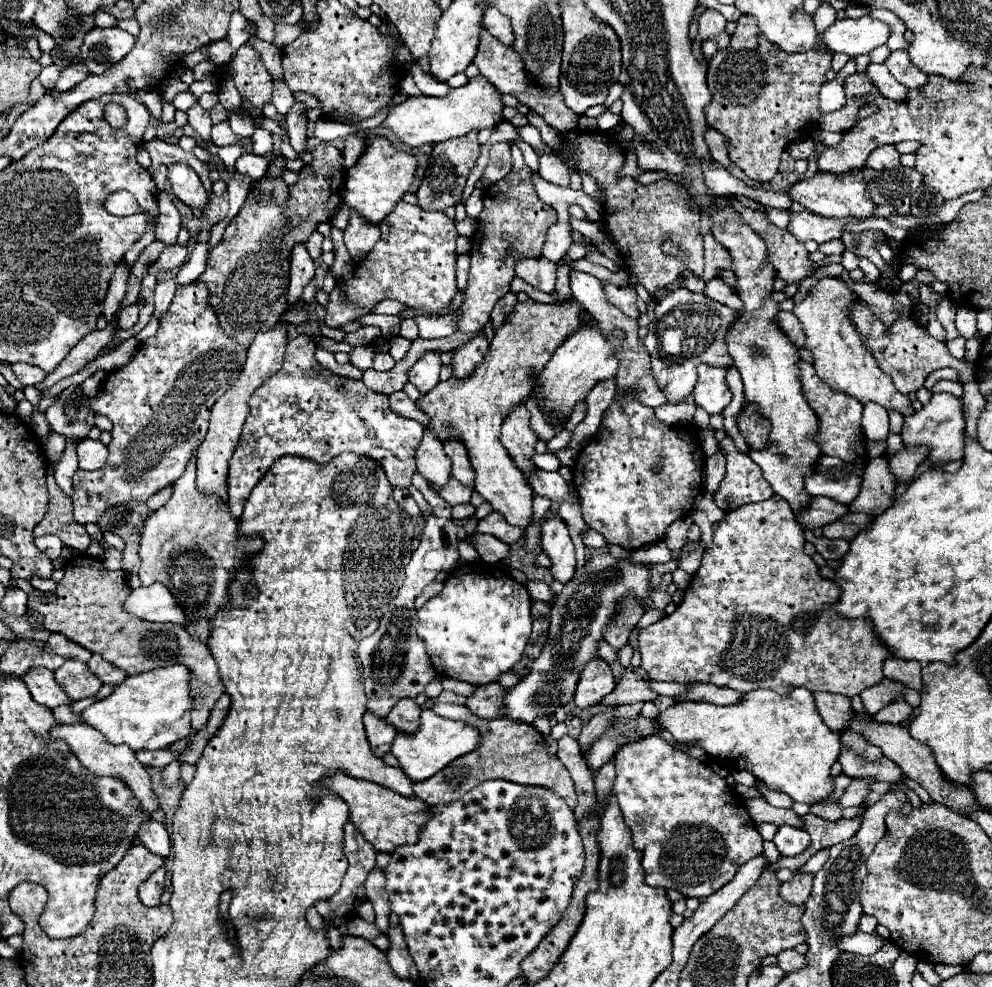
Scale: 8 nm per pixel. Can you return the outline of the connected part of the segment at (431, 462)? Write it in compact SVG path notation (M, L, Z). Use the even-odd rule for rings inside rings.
M429 430L423 432L423 440L415 452L417 472L427 478L427 482L439 490L451 477L451 458L443 452L443 444Z

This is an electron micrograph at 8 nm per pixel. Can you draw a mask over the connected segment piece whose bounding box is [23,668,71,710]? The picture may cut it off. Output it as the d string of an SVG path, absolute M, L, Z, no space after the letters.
M35 668L31 670L25 678L23 678L25 686L31 690L33 700L37 704L43 704L47 708L57 708L63 704L69 704L71 700L67 700L67 694L59 688L55 676L51 670L47 668Z

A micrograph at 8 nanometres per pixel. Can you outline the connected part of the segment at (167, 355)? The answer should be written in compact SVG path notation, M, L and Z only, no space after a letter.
M201 280L197 282L191 282L191 284L185 284L185 286L179 286L177 288L177 294L171 302L171 308L167 312L163 312L163 318L159 318L159 330L153 338L147 338L145 342L141 342L135 358L123 366L121 370L115 370L115 372L109 372L99 394L95 398L89 400L91 404L91 410L97 412L97 414L103 414L107 416L111 422L113 422L113 440L109 444L109 460L107 460L107 466L101 468L99 472L77 472L73 476L73 516L75 516L75 522L79 524L89 524L89 522L95 522L103 516L103 512L111 506L119 506L119 504L125 504L129 500L137 500L137 502L145 502L147 498L151 498L153 494L157 494L159 490L167 488L173 484L175 478L179 478L187 466L187 462L193 458L195 450L199 448L199 444L203 442L205 434L207 434L207 426L209 426L209 412L213 408L213 404L223 396L223 392L227 392L227 388L239 378L239 372L243 370L243 364L245 364L245 354L247 354L247 348L243 348L241 344L235 344L235 340L231 340L223 328L219 326L219 320L215 316L215 310L211 310L209 306L209 292L207 292L207 284L203 284Z

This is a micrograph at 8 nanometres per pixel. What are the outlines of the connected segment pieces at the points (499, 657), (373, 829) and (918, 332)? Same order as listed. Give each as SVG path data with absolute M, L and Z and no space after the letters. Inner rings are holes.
M471 562L455 568L445 580L443 590L425 602L417 610L417 616L417 634L425 640L427 654L431 656L431 662L439 676L483 686L495 682L499 674L511 670L513 664L521 660L523 648L531 634L531 596L527 588L515 582L505 568L489 566L485 562Z
M335 774L325 780L325 786L337 792L349 804L349 820L363 832L363 836L373 844L377 852L393 852L399 846L419 842L419 832L423 824L433 816L433 810L427 802L417 796L399 796L399 792L391 792L373 782L355 780L345 774Z
M857 302L853 308L853 316L855 316L855 324L859 328L859 332L865 336L865 344L869 346L869 350L873 352L873 356L877 358L877 364L881 366L883 372L887 372L893 378L895 388L901 394L909 394L913 390L919 390L927 378L927 374L931 374L937 368L955 368L959 374L959 382L971 382L975 380L975 368L973 364L967 364L965 360L957 360L949 354L945 342L935 340L933 336L927 334L927 330L923 330L919 326L919 322L913 318L913 314L903 314L899 316L899 320L891 326L885 326L883 322L879 322L873 312L869 310L869 306L865 306L863 302Z

